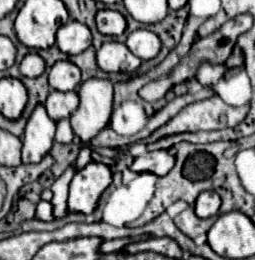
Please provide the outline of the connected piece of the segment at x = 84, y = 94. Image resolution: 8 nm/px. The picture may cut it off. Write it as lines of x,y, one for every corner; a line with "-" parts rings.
86,80
80,84
78,96
80,96
78,112
74,112
74,116
70,116
70,124
74,128
74,134
84,144
78,158
76,158
76,170
84,168
92,160
90,142
110,122
112,82
108,82
108,80

